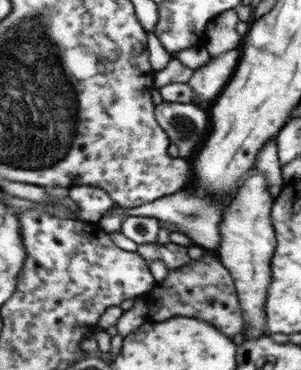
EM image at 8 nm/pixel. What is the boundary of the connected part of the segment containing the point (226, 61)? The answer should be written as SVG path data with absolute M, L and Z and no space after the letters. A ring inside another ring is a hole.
M241 48L219 54L217 58L205 62L205 66L197 68L189 79L189 86L197 94L195 105L208 109L229 82L241 58Z

